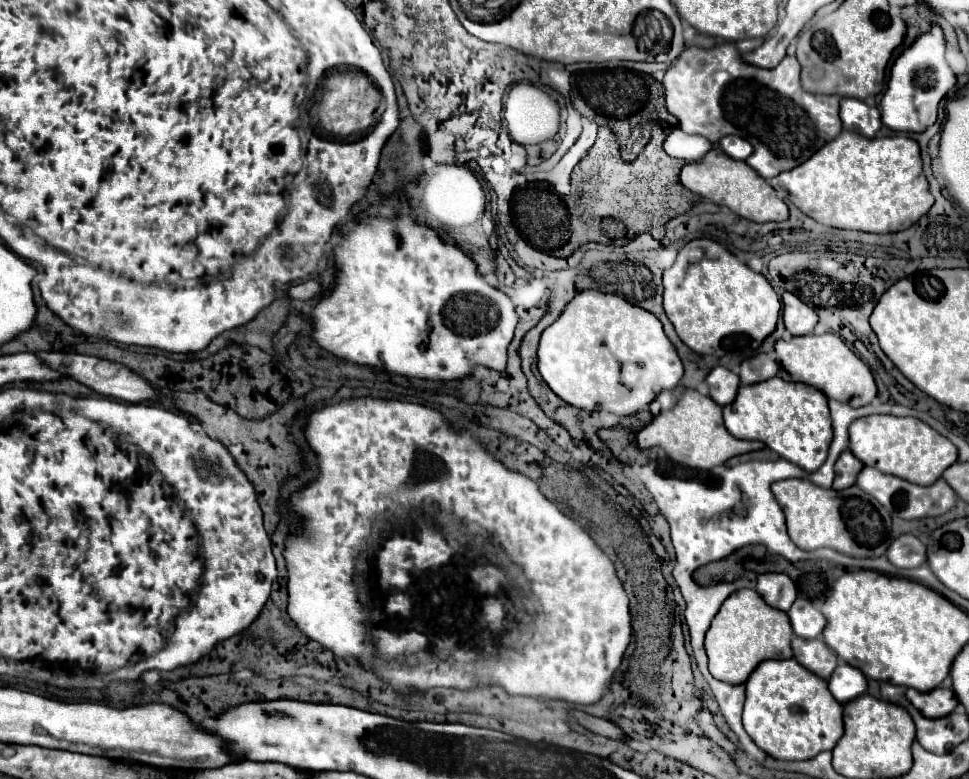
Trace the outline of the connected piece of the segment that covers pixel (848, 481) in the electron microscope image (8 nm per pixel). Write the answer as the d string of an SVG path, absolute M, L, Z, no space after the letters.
M842 452L842 456L836 460L836 480L834 480L834 490L844 490L850 488L856 482L858 472L864 468L864 464L850 452Z

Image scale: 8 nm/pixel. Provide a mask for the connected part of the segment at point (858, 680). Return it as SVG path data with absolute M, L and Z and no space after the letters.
M840 664L834 670L834 676L830 678L828 688L840 704L846 704L866 692L868 678L858 668L852 668L848 664Z

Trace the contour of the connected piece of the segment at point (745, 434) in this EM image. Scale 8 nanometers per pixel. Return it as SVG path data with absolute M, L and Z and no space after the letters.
M778 376L762 384L740 386L736 400L724 406L724 424L734 438L760 440L780 454L780 458L804 468L806 472L816 472L824 464L832 442L828 398L808 384L786 382Z

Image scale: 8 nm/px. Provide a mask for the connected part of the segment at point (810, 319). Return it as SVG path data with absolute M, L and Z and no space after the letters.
M784 292L782 294L782 302L784 302L784 324L786 330L794 336L802 336L802 334L810 334L812 328L818 322L816 312L802 304L802 300L798 300L794 294Z

